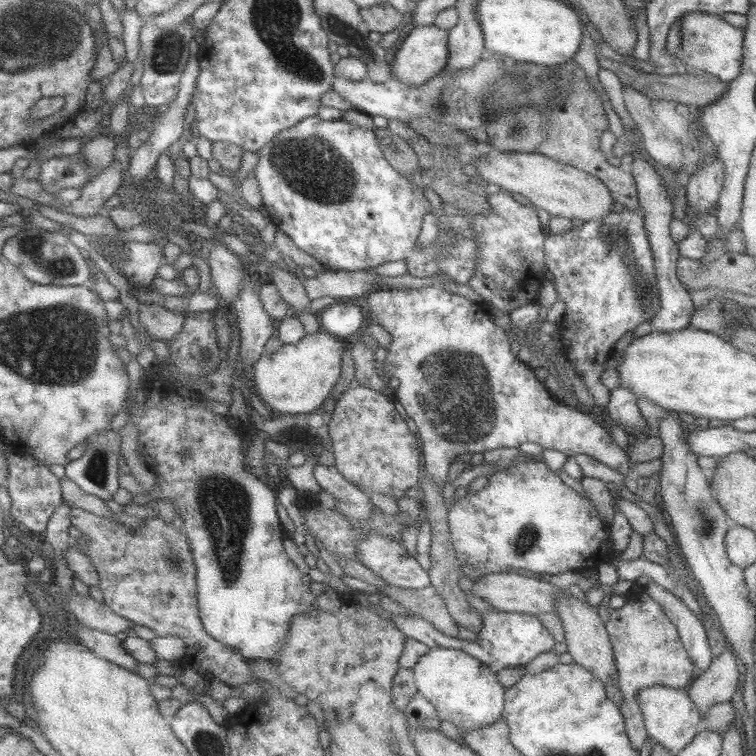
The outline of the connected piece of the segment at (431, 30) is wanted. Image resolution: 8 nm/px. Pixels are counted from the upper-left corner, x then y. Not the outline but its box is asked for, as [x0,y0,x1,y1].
[393,26,447,86]

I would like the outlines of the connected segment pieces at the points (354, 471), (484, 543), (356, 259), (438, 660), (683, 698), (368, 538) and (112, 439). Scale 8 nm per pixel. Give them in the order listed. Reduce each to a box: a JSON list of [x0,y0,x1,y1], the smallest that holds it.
[[330,385,419,502],[446,458,614,575],[254,114,477,284],[411,648,505,731],[635,686,704,754],[358,533,430,589],[65,427,121,500]]

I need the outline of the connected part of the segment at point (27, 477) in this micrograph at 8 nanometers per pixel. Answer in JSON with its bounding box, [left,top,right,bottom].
[6,450,63,532]

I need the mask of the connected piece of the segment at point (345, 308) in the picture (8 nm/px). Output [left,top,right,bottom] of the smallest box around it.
[320,300,367,339]

